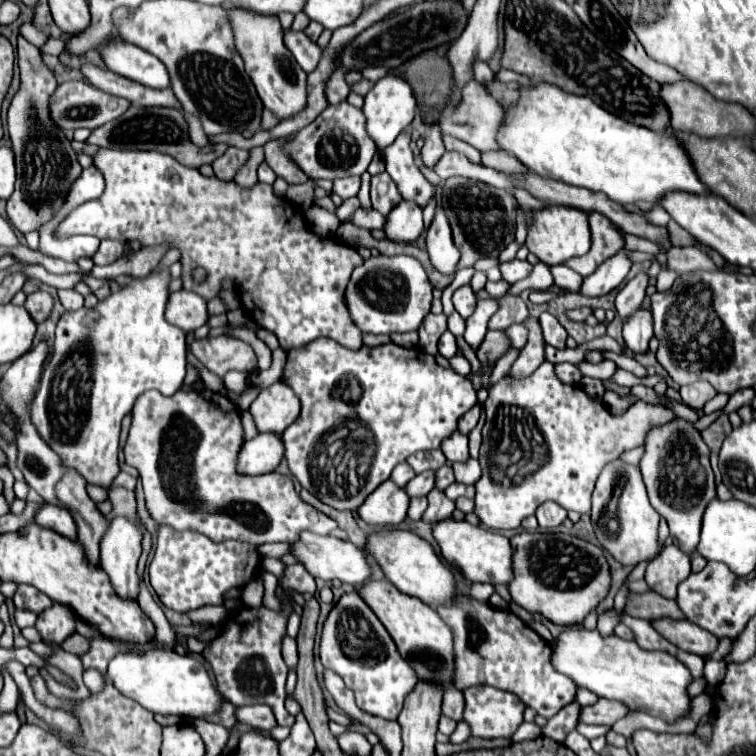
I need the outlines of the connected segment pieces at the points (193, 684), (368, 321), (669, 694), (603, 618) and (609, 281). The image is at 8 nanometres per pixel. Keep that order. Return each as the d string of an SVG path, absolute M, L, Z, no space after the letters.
M144 648L142 654L118 654L108 664L108 676L124 696L154 714L206 718L220 714L224 704L224 696L214 686L206 664L188 654L180 656L174 650Z
M370 256L354 268L346 286L346 306L362 334L394 334L418 330L430 312L432 284L422 264L412 256Z
M566 628L558 636L558 646L554 650L554 668L576 682L576 686L588 688L598 698L620 700L630 710L646 712L668 724L690 714L692 698L688 686L692 684L690 670L670 654L646 652L638 648L632 640L618 636L602 638L598 630L572 630Z
M614 608L603 612L598 616L598 630L602 636L606 634L612 634L614 632L614 626L620 622L620 618L625 614L624 610L616 610Z
M622 248L618 256L612 256L610 260L606 260L606 264L602 264L602 268L598 268L594 274L586 276L582 280L582 288L578 290L582 296L604 296L610 290L614 290L616 286L620 286L620 282L626 278L632 262L628 260L628 250Z

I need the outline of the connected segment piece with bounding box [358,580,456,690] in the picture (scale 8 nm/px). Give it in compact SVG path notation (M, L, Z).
M372 580L366 588L358 588L358 594L366 600L366 604L370 604L374 614L386 626L398 646L398 652L414 668L418 680L430 682L444 690L454 684L454 634L436 610L418 598L402 594L388 580Z

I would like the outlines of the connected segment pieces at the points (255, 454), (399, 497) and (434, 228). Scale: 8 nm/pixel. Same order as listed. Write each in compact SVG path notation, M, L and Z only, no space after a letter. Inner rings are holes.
M258 434L256 438L248 440L240 454L236 470L238 474L246 476L260 476L270 474L282 460L282 440L274 434Z
M386 480L386 484L380 484L356 512L372 528L398 526L406 518L408 502L410 498L404 488L398 488L394 482Z
M444 210L436 212L430 228L426 230L426 248L434 268L440 272L454 272L460 260L460 252L452 242L452 230Z

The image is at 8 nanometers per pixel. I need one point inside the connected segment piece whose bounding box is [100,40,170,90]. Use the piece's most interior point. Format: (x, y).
(125, 59)

